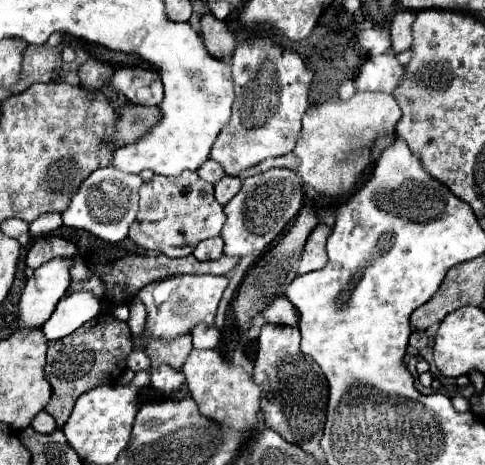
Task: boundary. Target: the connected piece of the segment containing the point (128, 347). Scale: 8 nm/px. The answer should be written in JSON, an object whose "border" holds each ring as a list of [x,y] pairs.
{"border":[[[99,314],[97,318],[89,320],[85,326],[77,328],[73,334],[61,338],[61,340],[51,340],[49,350],[47,350],[47,364],[45,364],[45,376],[49,384],[53,386],[53,398],[45,406],[47,414],[51,414],[61,428],[71,410],[75,400],[83,394],[89,392],[95,386],[101,384],[115,384],[117,378],[123,372],[123,362],[133,350],[133,338],[127,322],[121,322],[113,318],[111,314]]]}

